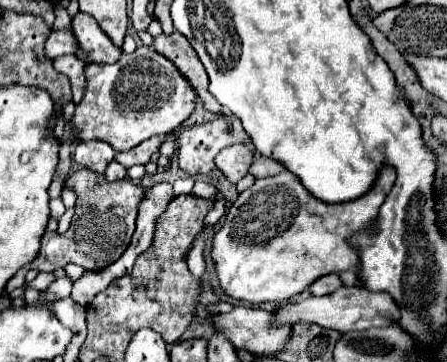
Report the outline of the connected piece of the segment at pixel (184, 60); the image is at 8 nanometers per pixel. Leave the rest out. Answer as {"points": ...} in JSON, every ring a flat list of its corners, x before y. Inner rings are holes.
{"points":[[161,34,155,38,153,48,159,54,165,54,179,70,181,74,193,84,193,88,197,90,197,96,203,100,203,106,211,112,221,112,225,114,225,110,219,106,219,102,209,94,207,86,209,86,209,78,205,74,205,68,201,66,201,60,197,58,197,52,189,46,189,42,185,42,183,34]]}

